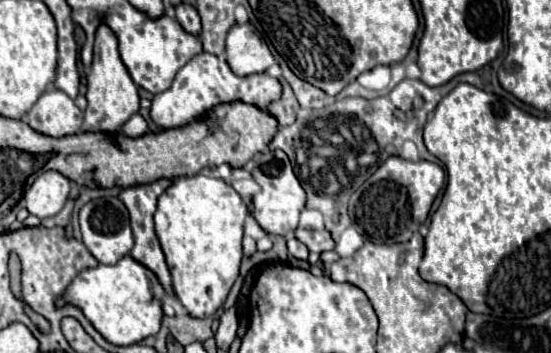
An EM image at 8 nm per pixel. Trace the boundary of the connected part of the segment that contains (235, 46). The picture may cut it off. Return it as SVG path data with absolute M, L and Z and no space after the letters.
M235 23L227 35L227 63L235 75L263 73L273 65L267 43L257 35L251 23Z

